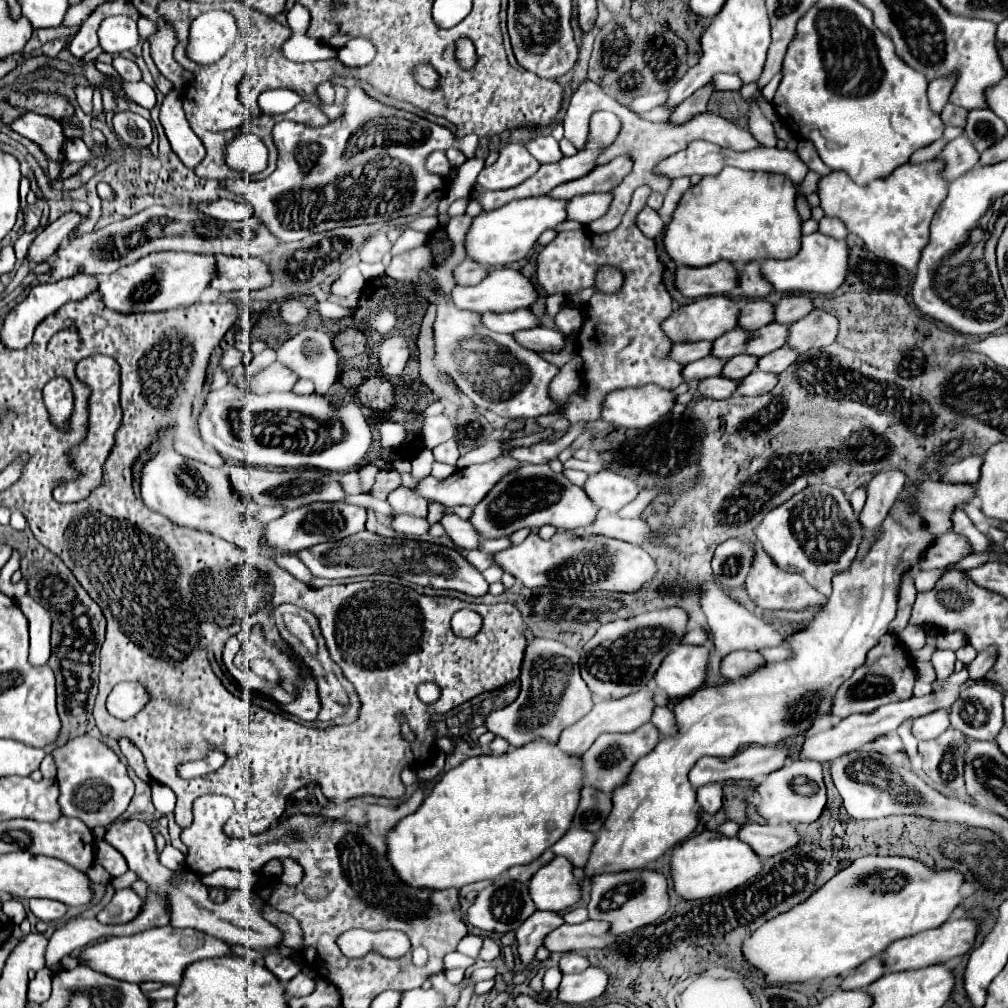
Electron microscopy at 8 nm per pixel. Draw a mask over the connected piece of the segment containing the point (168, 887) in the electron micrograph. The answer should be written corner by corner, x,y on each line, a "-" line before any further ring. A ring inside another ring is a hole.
136,818
124,820
124,822
114,822
108,828
104,838
126,858
128,868
132,872
136,872
140,880
144,880
148,884
148,890
154,892
166,904
166,910
170,914
170,924
174,928
202,930
224,942
242,944
242,946
246,946
250,950
258,950
258,952
268,952
268,950
282,946
282,932
260,916
260,904
264,904
260,896
256,896
256,894
248,896
242,890
228,890
226,902
222,902
222,904
212,902
208,896
208,886
202,884
202,880
196,872
192,872
192,870
176,872
176,870
168,870
166,866
160,864
158,852
156,852
156,842
154,842
154,836
146,822
140,822

